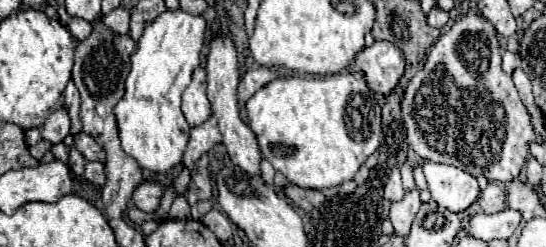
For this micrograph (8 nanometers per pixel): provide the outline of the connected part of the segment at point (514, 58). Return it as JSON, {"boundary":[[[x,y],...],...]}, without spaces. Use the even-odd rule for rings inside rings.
{"boundary":[[[503,51],[503,71],[511,76],[513,69],[520,66],[520,56],[513,51]]]}

